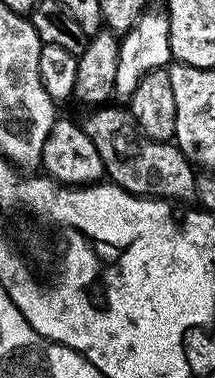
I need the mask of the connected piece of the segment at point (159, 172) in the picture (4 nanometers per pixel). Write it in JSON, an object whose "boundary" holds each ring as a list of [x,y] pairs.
{"boundary":[[[112,106],[93,108],[80,123],[102,158],[109,182],[140,198],[192,201],[196,196],[197,174],[179,147],[170,141],[164,143],[146,137],[129,110]]]}

